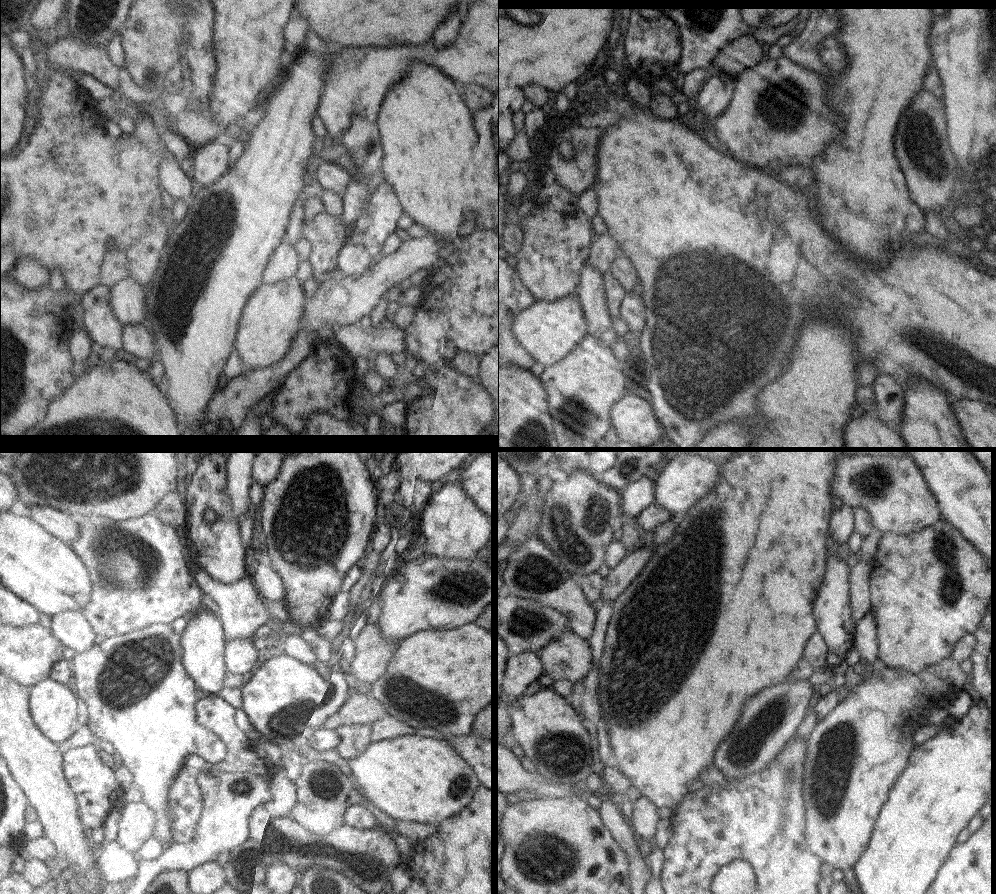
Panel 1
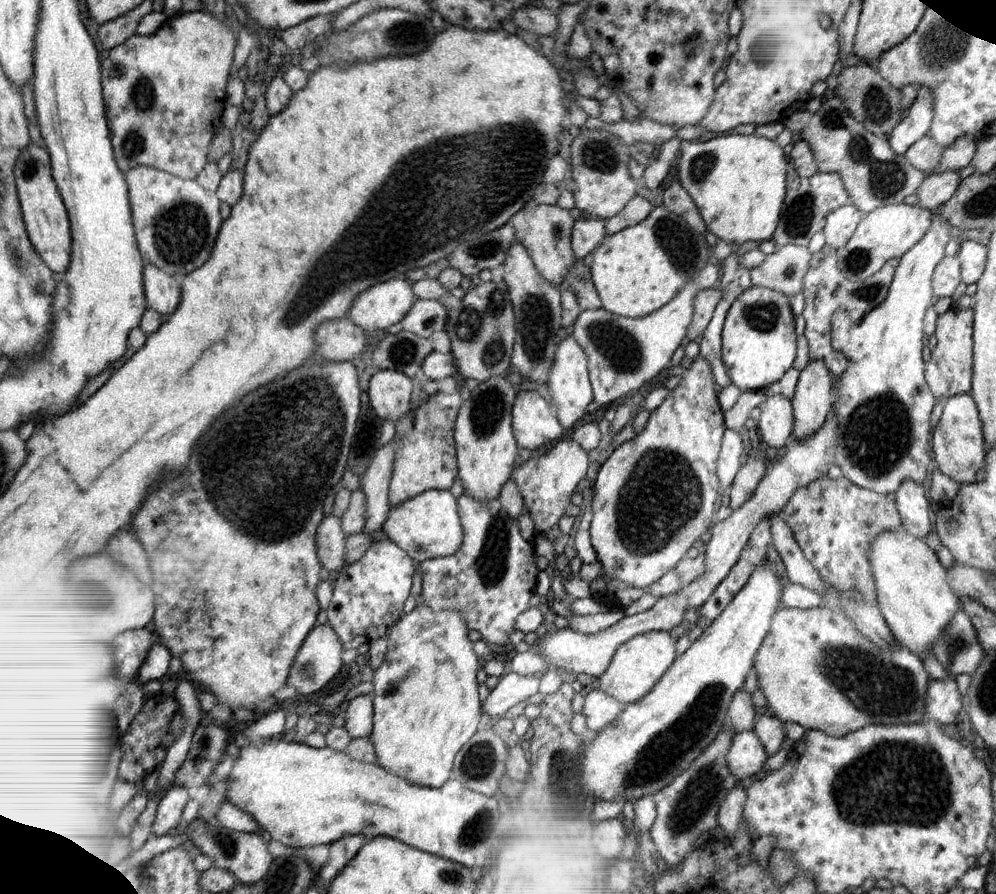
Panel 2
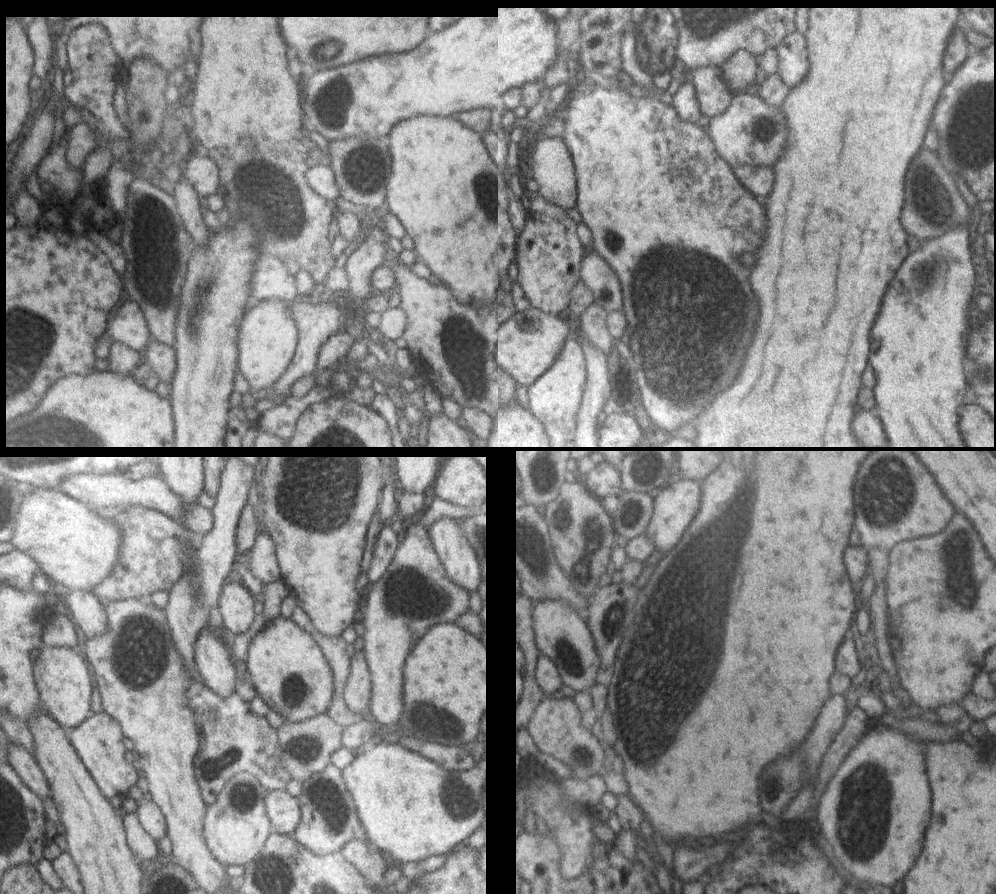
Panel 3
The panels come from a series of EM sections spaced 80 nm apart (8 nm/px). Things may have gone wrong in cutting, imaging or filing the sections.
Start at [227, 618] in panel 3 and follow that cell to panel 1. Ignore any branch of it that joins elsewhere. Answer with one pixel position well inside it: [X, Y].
[241, 656]

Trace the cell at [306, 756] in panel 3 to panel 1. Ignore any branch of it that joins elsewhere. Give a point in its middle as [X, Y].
[363, 711]

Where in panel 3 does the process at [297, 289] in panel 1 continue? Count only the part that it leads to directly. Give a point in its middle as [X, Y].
[269, 336]

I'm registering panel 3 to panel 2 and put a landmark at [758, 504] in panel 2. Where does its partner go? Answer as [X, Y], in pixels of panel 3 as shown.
[222, 530]

